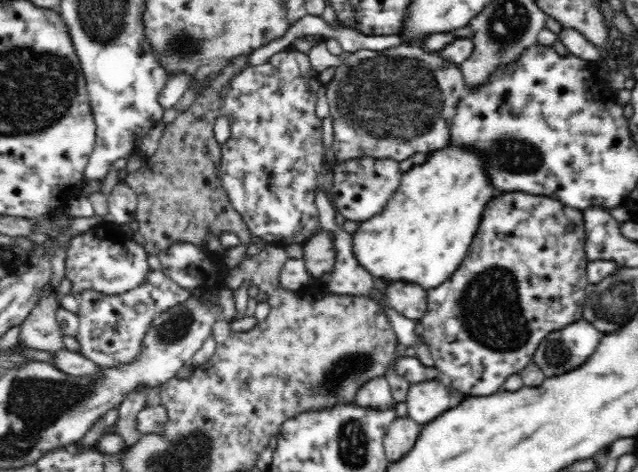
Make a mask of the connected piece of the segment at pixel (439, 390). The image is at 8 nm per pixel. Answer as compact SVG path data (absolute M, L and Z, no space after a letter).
M429 381L412 385L406 398L407 416L424 425L450 409L455 401L446 381Z

